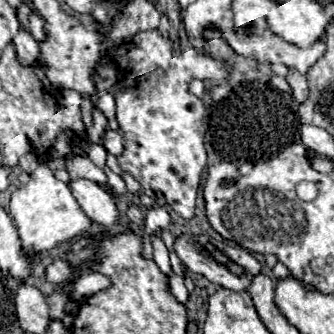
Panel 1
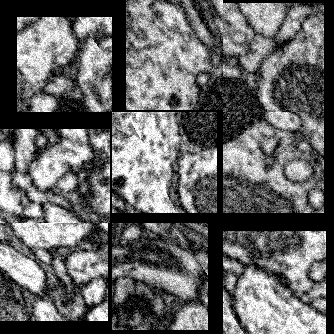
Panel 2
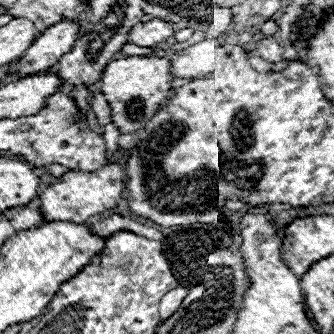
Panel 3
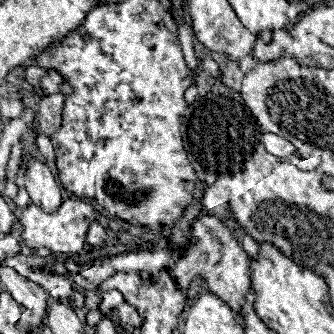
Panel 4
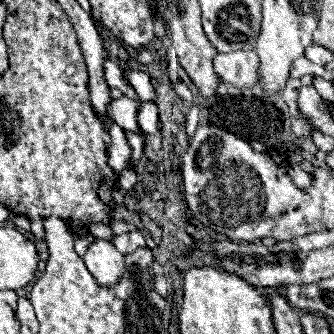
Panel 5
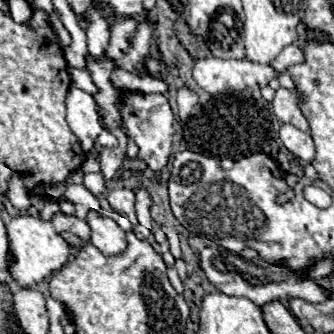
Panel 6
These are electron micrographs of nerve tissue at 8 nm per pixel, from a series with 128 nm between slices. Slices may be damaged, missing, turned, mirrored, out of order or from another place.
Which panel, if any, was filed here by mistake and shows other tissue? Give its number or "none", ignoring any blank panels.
none

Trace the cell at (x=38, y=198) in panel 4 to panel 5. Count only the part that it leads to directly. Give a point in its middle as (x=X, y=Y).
(x=106, y=262)

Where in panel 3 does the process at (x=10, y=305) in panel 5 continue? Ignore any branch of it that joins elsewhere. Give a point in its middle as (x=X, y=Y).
(x=6, y=43)

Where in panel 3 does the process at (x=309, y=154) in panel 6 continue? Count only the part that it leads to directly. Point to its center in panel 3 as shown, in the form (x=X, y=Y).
(x=170, y=302)

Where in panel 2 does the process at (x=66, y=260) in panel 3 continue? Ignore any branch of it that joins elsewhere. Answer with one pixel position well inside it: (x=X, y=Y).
(x=267, y=309)

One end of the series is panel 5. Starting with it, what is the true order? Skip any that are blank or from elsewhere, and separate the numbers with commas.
5, 6, 1, 2, 4, 3

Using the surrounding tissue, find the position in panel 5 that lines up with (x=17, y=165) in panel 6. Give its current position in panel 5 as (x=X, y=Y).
(x=32, y=185)

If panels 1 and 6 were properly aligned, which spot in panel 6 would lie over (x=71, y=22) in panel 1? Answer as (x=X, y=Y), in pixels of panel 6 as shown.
(x=66, y=15)

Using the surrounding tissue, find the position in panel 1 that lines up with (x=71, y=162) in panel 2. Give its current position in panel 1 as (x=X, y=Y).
(x=76, y=126)

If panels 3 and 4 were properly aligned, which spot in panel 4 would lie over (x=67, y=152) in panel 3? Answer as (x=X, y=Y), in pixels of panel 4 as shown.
(x=169, y=266)

